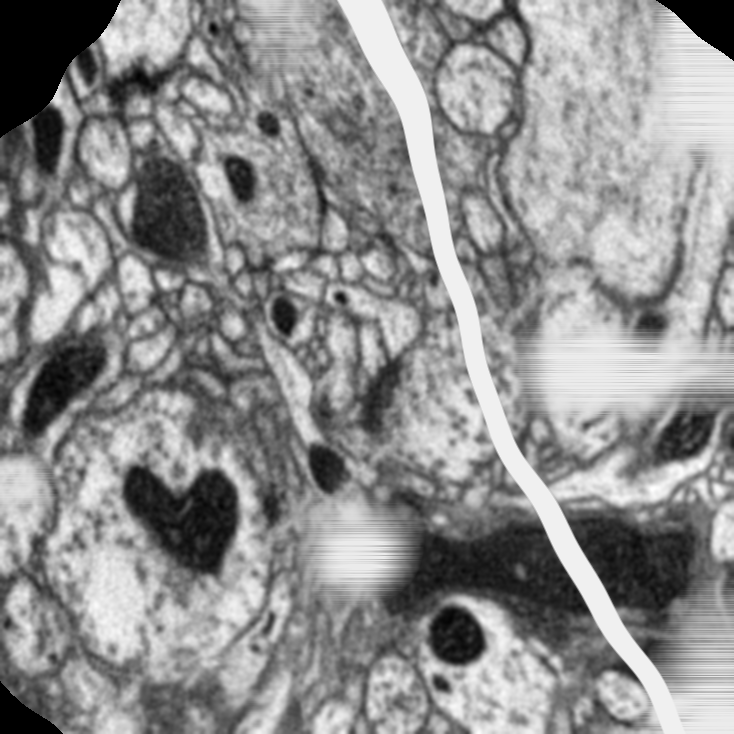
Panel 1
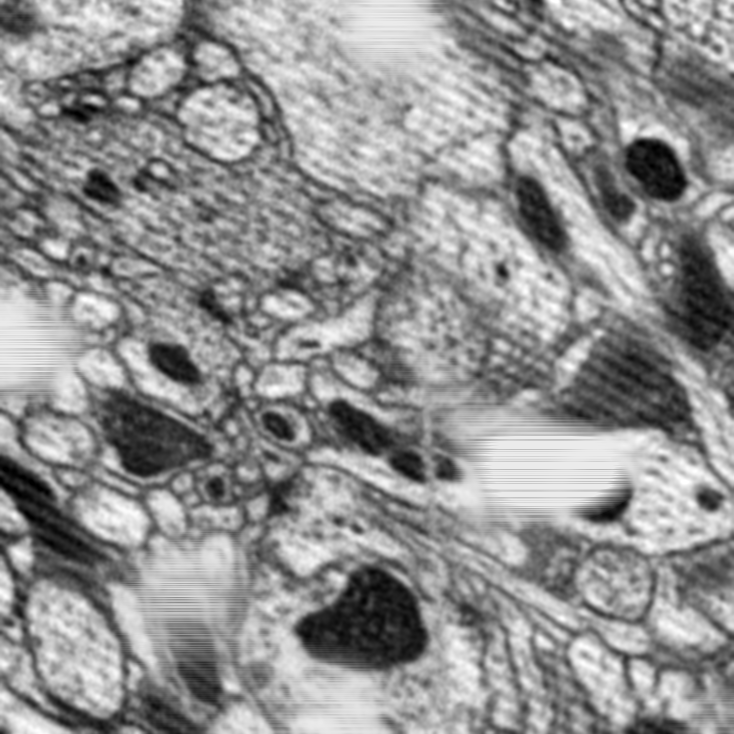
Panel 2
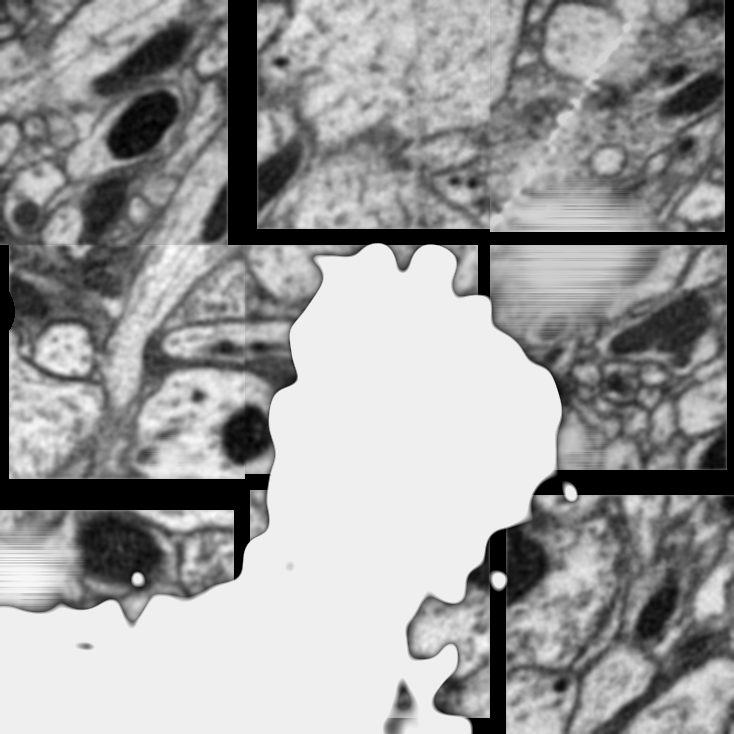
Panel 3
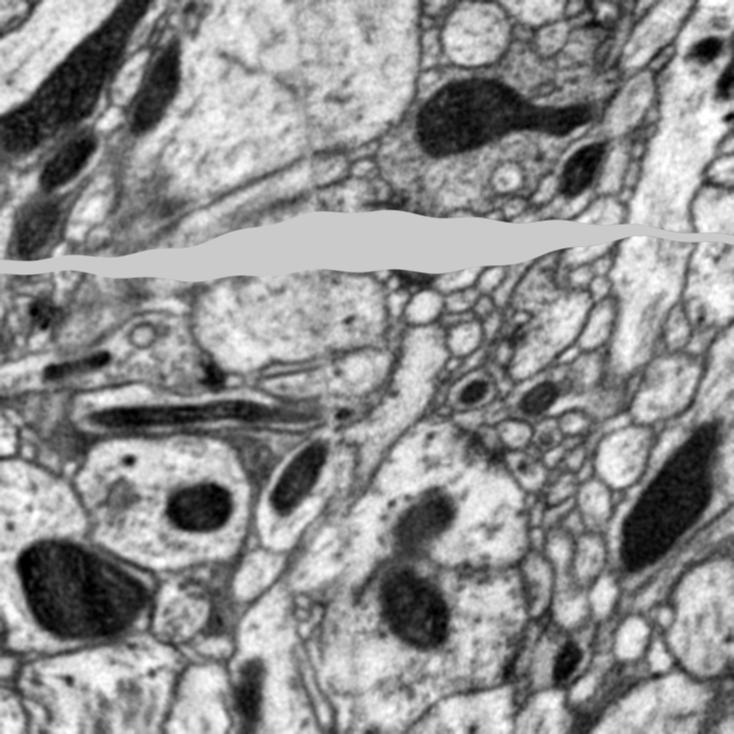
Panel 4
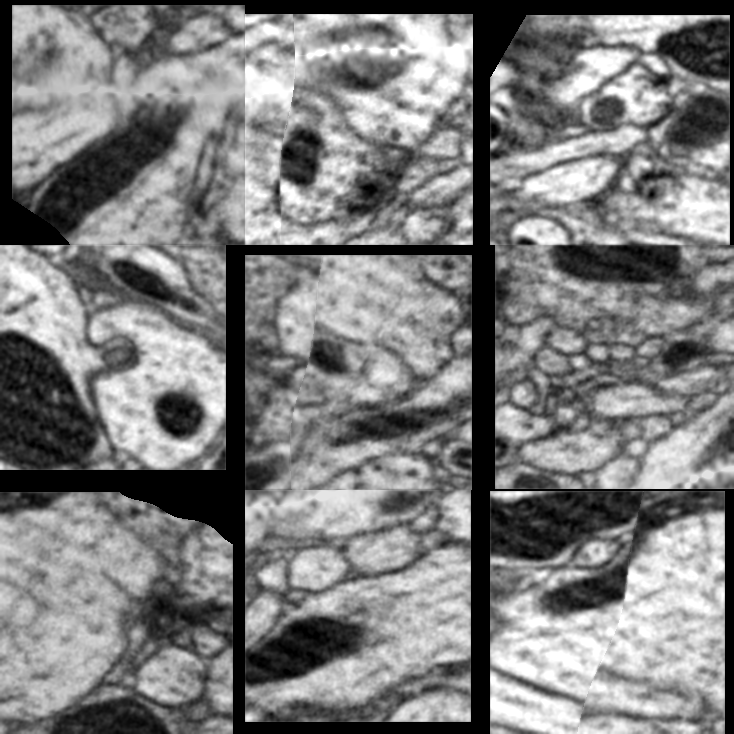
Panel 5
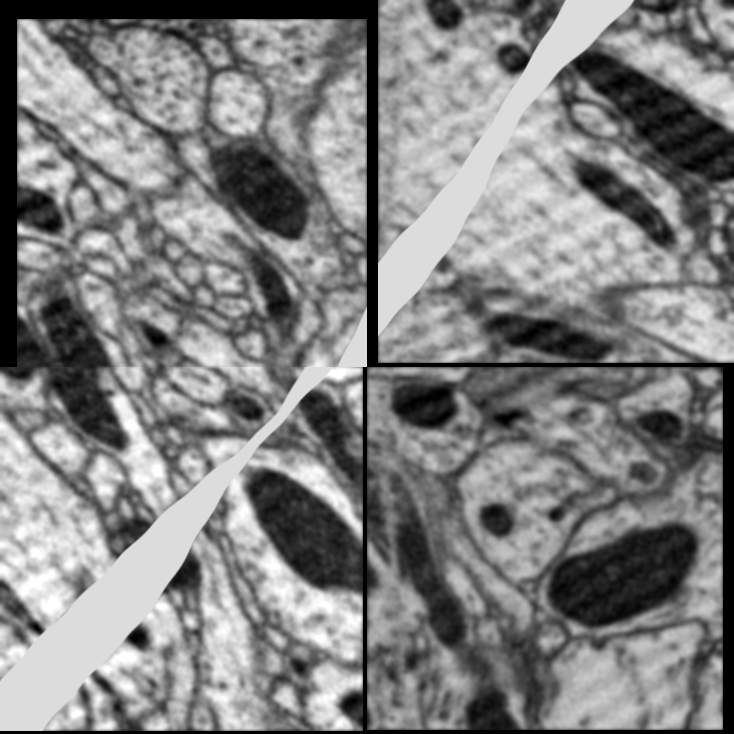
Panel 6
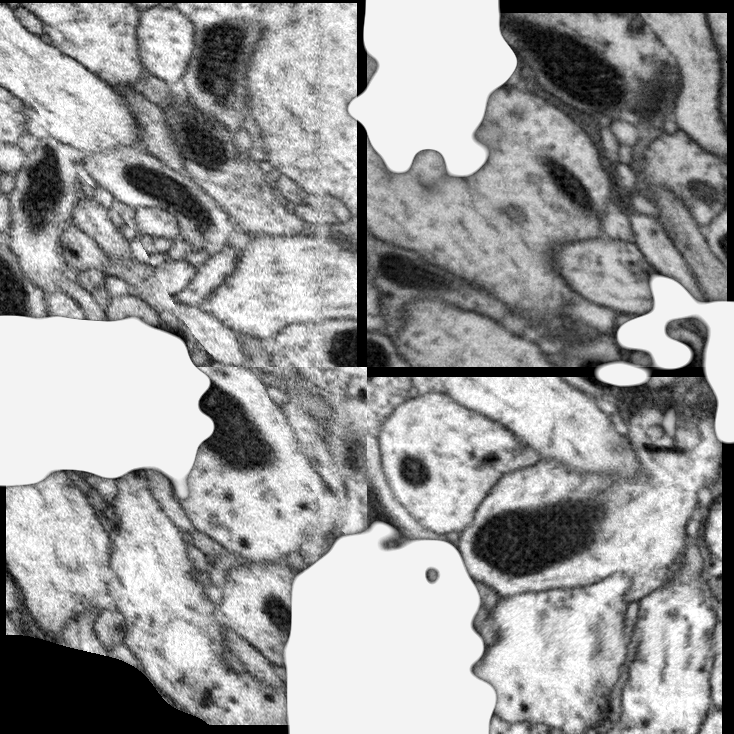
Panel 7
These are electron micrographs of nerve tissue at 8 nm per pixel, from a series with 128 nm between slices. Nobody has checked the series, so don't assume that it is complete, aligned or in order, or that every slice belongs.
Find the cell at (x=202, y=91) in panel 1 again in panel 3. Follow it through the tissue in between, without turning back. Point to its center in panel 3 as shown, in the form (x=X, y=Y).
(x=707, y=202)

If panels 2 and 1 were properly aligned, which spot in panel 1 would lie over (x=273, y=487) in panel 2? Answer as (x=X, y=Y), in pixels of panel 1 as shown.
(x=228, y=359)

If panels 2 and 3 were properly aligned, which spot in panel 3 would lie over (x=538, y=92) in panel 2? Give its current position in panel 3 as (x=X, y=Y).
(x=282, y=22)

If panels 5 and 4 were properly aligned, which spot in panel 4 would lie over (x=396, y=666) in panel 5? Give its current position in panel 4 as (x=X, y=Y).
(x=733, y=503)

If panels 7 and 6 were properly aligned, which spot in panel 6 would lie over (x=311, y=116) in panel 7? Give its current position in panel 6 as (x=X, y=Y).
(x=384, y=161)

